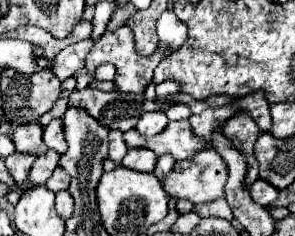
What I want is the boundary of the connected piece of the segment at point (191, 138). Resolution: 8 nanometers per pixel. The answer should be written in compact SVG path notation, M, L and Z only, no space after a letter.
M187 119L171 121L165 131L161 131L161 135L153 135L151 139L141 137L137 131L127 131L125 141L129 147L147 147L157 157L171 155L175 157L175 161L191 159L197 151L205 151L209 147L205 139L193 135Z

